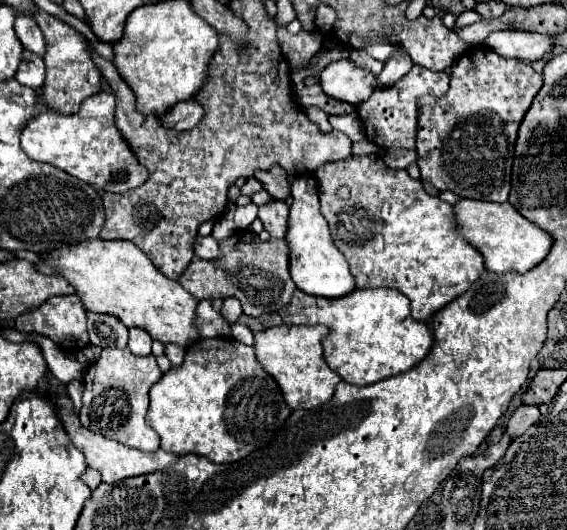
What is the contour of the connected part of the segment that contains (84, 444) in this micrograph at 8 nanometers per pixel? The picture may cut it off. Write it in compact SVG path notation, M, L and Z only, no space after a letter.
M53 396L51 398L55 402L55 412L59 416L59 420L63 422L63 428L67 432L67 436L71 438L73 446L77 450L83 450L85 454L85 462L87 466L99 470L101 474L101 480L107 482L107 484L115 484L115 482L121 482L125 478L131 478L131 476L141 476L141 474L149 474L149 472L157 472L157 470L165 470L167 466L171 466L179 456L175 454L169 454L165 450L155 450L155 452L141 452L141 450L135 450L135 448L129 448L129 446L123 446L121 442L115 442L115 440L109 440L109 438L103 438L103 436L97 436L95 432L83 428L79 424L79 416L75 412L75 406L73 406L73 400L69 396Z

